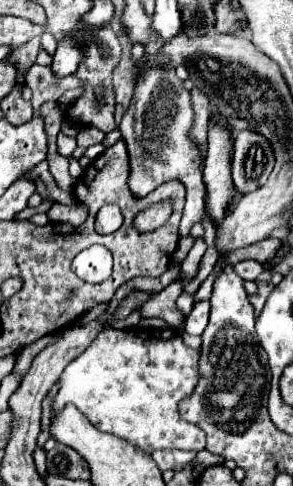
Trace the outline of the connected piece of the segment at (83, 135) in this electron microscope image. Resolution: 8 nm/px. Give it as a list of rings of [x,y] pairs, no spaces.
[[[85,125],[85,127],[81,127],[79,133],[77,133],[77,149],[73,151],[73,157],[79,159],[79,157],[83,155],[83,151],[85,151],[89,145],[101,143],[103,137],[105,137],[105,133],[99,131],[99,129],[93,127],[93,125]]]

